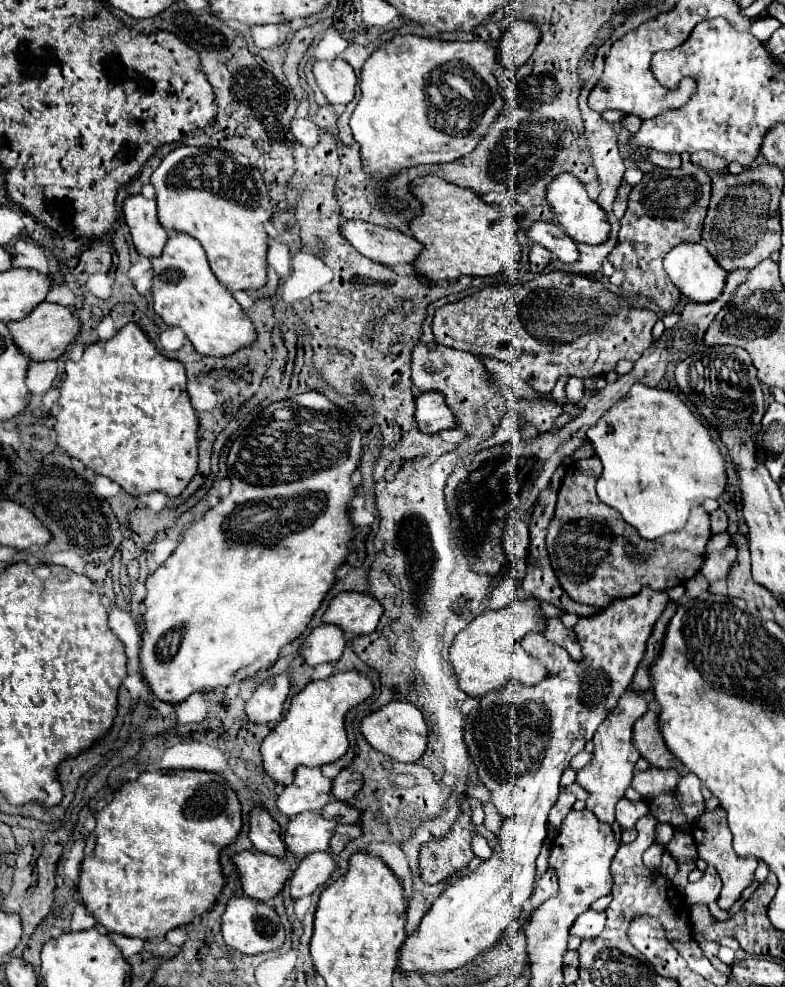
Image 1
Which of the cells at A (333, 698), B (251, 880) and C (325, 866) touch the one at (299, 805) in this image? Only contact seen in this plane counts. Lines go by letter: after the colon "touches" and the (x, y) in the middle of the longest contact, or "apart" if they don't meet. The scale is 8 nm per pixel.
A: touches (298, 767)
B: apart
C: apart

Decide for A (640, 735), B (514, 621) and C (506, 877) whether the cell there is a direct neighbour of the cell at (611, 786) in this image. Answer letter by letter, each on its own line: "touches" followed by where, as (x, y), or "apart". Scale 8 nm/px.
A: touches (633, 726)
B: apart
C: touches (612, 707)

